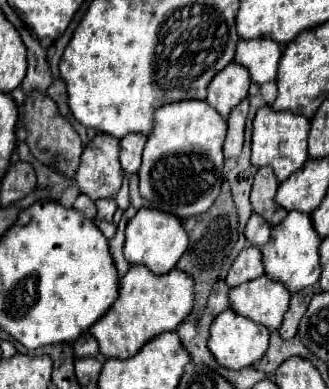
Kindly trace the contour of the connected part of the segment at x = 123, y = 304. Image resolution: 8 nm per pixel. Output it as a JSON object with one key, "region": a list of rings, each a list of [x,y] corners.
{"region":[[[133,264],[129,272],[119,280],[119,296],[107,316],[101,316],[99,322],[95,322],[89,332],[99,344],[101,356],[105,360],[109,358],[131,358],[139,348],[155,338],[159,332],[175,330],[185,316],[191,312],[193,304],[193,292],[191,292],[191,278],[183,276],[177,268],[163,276],[153,276],[145,266]]]}

